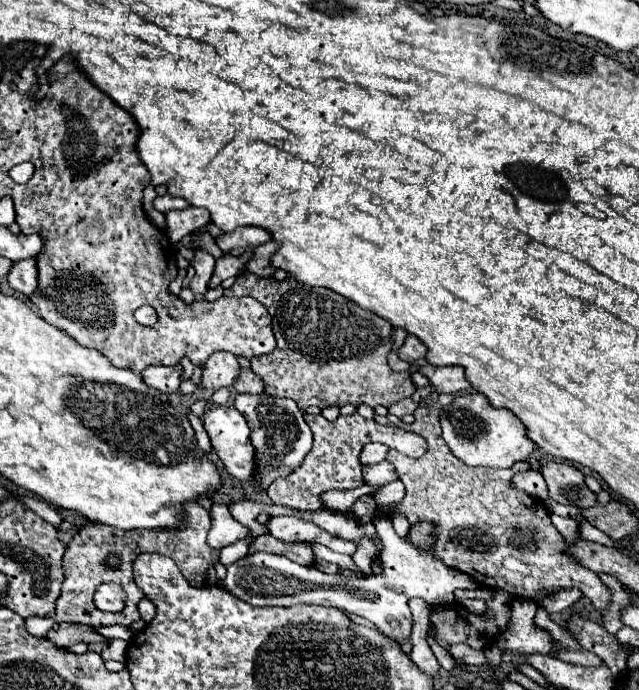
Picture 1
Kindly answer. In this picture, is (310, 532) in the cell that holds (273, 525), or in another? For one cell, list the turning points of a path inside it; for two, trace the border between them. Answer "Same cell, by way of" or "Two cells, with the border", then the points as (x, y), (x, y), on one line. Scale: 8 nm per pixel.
Same cell, by way of (289, 522)

